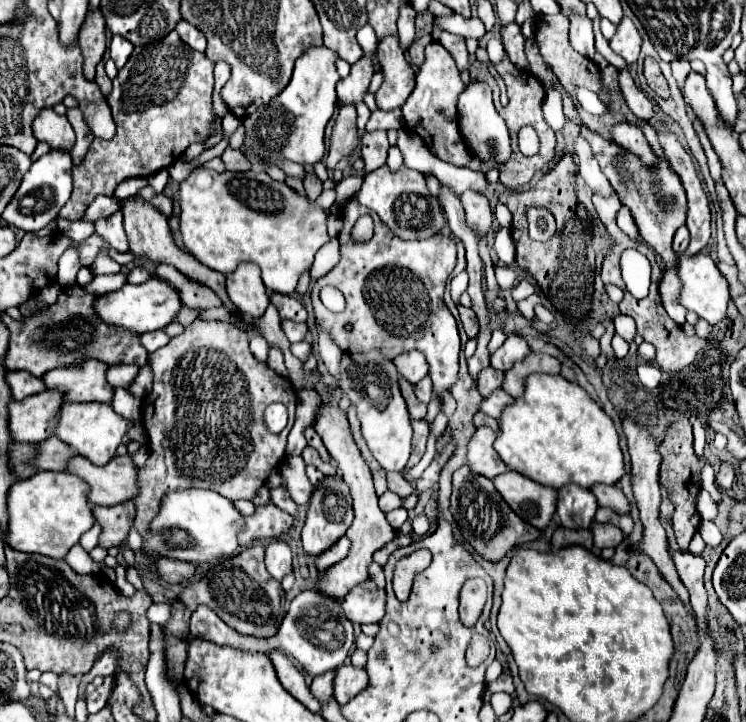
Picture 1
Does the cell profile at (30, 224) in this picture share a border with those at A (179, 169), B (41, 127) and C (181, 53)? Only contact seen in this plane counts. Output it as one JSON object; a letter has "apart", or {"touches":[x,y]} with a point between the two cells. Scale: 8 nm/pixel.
{"A":"apart","B":{"touches":[61,148]},"C":{"touches":[70,193]}}

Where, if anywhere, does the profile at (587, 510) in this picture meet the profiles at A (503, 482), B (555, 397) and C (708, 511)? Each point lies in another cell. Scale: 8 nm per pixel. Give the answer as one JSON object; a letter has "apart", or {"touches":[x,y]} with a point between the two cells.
{"A":{"touches":[555,503]},"B":{"touches":[575,483]},"C":"apart"}

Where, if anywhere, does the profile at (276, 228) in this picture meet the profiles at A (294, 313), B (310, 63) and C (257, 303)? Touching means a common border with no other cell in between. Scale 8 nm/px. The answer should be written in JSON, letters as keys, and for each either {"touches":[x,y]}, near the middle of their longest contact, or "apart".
{"A":{"touches":[280,292]},"B":{"touches":[259,166]},"C":{"touches":[259,273]}}

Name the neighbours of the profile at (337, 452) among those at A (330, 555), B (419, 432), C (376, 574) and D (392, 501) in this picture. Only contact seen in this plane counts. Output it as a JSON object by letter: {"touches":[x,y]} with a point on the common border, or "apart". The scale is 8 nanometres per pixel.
{"A":{"touches":[343,558]},"B":"apart","C":{"touches":[367,570]},"D":{"touches":[379,506]}}

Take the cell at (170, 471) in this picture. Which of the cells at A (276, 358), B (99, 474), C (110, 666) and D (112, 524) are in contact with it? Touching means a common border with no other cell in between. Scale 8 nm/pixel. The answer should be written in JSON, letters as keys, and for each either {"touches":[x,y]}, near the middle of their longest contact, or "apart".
{"A":{"touches":[275,372]},"B":{"touches":[135,483]},"C":"apart","D":{"touches":[135,511]}}

